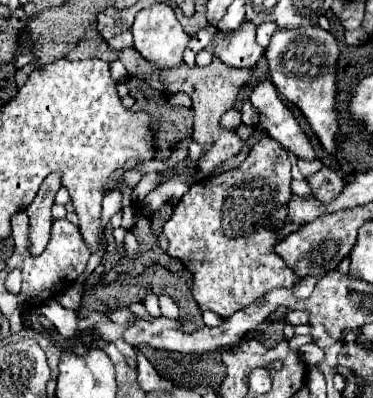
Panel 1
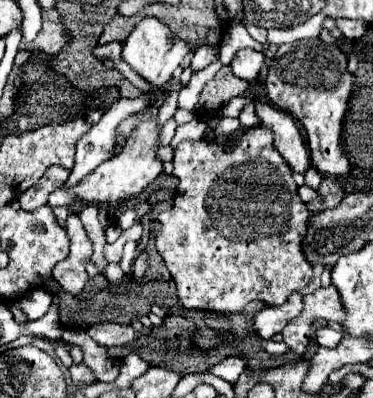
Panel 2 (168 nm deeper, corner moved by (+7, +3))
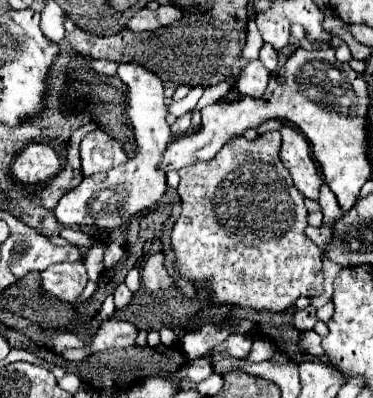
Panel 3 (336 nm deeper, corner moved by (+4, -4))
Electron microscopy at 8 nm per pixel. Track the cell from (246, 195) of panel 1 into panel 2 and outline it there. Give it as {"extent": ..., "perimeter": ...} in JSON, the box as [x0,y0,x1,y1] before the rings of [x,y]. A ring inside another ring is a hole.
{"extent":[157,125,313,313],"perimeter":[[[257,125],[253,129],[247,129],[245,133],[241,133],[239,141],[235,143],[235,147],[231,151],[223,149],[223,137],[217,137],[215,143],[209,141],[183,141],[177,149],[175,149],[175,157],[173,157],[173,175],[179,179],[177,185],[177,197],[173,201],[173,207],[167,213],[159,213],[159,221],[161,221],[161,233],[157,237],[157,251],[159,255],[165,259],[167,269],[177,285],[177,295],[183,307],[187,309],[203,309],[203,311],[217,311],[217,313],[239,313],[243,311],[251,301],[263,301],[267,305],[283,305],[287,301],[287,297],[293,291],[303,289],[311,279],[313,279],[313,269],[307,263],[307,259],[301,253],[301,237],[305,235],[305,227],[307,227],[307,219],[309,219],[309,211],[305,207],[305,203],[299,199],[297,195],[297,185],[291,177],[291,167],[287,165],[287,161],[279,155],[279,151],[273,147],[273,135],[271,129],[267,129],[265,125]]]}

